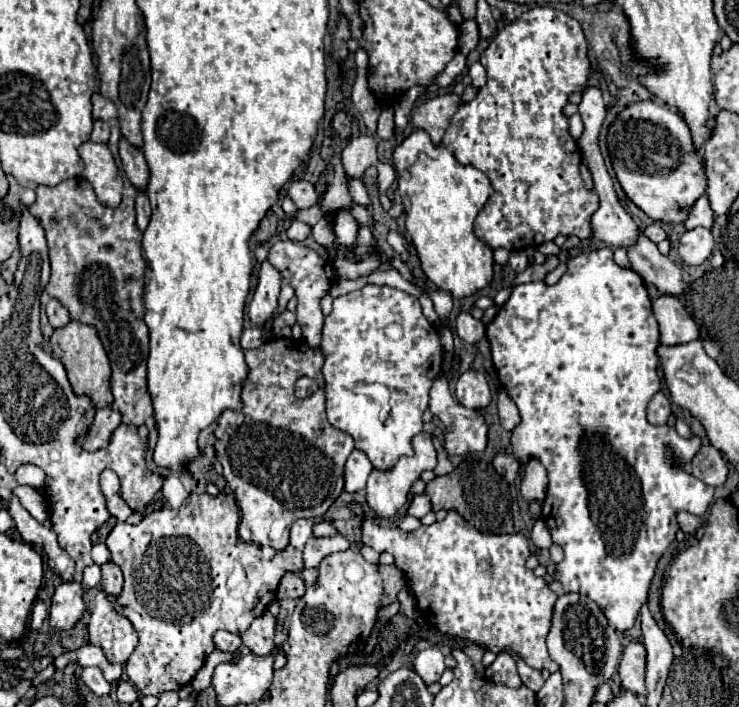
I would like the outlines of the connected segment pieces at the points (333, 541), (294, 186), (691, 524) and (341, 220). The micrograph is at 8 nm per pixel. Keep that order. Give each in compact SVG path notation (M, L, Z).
M341 535L309 537L305 547L303 547L303 569L317 567L323 557L327 557L331 553L337 553L337 551L345 551L347 547L349 547L349 541Z
M293 181L289 187L289 197L297 205L297 209L309 209L319 203L319 193L309 181Z
M679 513L677 515L677 521L679 521L679 527L683 533L689 533L689 535L695 535L699 525L701 525L701 519L697 515L691 515L691 513Z
M337 211L333 217L333 227L335 227L335 235L337 235L339 243L343 243L347 247L351 247L355 243L359 223L355 221L355 217L349 211Z

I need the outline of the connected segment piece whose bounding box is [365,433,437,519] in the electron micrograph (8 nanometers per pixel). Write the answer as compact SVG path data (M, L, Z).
M419 433L413 437L411 441L411 447L413 447L413 455L407 457L403 455L403 459L399 459L395 463L395 467L387 469L387 471L377 471L373 469L371 475L369 475L369 481L367 481L367 487L365 487L365 493L367 493L367 505L369 509L381 517L381 519L389 519L393 515L397 515L397 511L405 505L407 501L407 493L413 485L413 481L421 475L421 471L425 469L433 469L435 463L437 463L437 453L435 453L435 447L431 443L431 433Z

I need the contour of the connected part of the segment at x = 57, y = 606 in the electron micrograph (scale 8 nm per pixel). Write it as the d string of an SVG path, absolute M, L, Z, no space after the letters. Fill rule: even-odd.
M73 581L57 585L49 609L49 625L57 631L71 629L81 619L83 613L85 613L85 603L83 603L81 583Z

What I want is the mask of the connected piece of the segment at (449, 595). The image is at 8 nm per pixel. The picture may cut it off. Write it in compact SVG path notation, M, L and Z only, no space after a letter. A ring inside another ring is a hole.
M349 503L349 509L361 517L361 543L373 547L377 553L387 551L395 557L395 565L405 573L407 585L417 599L417 607L421 609L425 621L435 625L441 633L461 637L473 641L487 651L501 653L507 647L513 649L529 667L533 669L549 669L555 673L559 665L549 657L545 637L551 627L551 615L557 595L547 587L541 577L535 577L531 569L527 569L525 559L529 557L529 539L521 533L509 535L483 535L475 527L471 527L457 511L449 511L443 521L435 521L431 525L421 525L415 531L403 531L399 527L381 527L377 525L359 503ZM445 569L441 581L437 571Z

